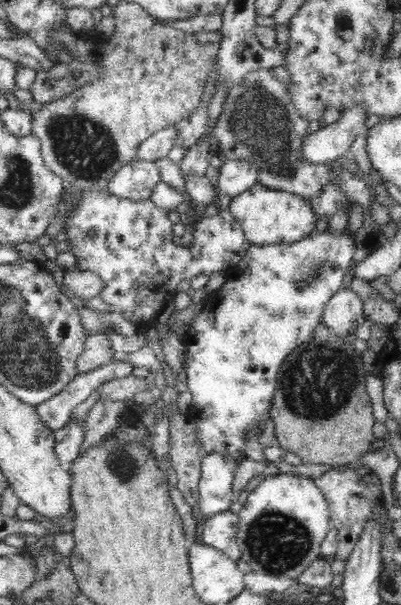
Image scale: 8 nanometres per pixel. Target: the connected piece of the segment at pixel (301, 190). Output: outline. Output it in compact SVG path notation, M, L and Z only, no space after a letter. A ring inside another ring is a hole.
M216 56L209 66L207 77L203 80L201 87L202 104L198 106L198 110L194 110L194 113L190 113L190 116L179 122L180 135L176 146L188 148L198 142L208 141L213 147L214 154L222 154L227 160L247 161L251 166L254 166L258 170L257 183L259 185L270 190L292 193L307 200L320 196L328 186L337 185L349 201L362 206L365 220L372 222L370 220L372 217L372 191L366 181L362 180L360 176L356 176L354 172L350 172L347 166L344 166L344 160L342 160L342 164L340 162L314 163L303 156L305 144L311 136L311 121L305 114L299 112L289 88L274 77L272 70L262 67L250 71L243 75L237 83L226 87L225 79L218 73L218 58ZM221 91L223 92L223 110L219 113L218 118L211 119L211 102L218 97L218 93Z

